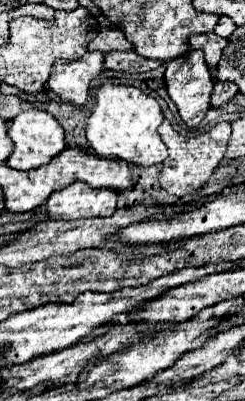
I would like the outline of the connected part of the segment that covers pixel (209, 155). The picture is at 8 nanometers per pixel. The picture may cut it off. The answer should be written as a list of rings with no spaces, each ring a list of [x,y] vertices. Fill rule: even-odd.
[[[163,121],[159,127],[159,135],[169,149],[169,157],[163,161],[163,169],[159,173],[159,183],[171,195],[183,197],[187,193],[199,191],[225,157],[225,145],[213,141],[207,133],[197,135],[197,137],[183,137],[171,127],[169,121]]]

